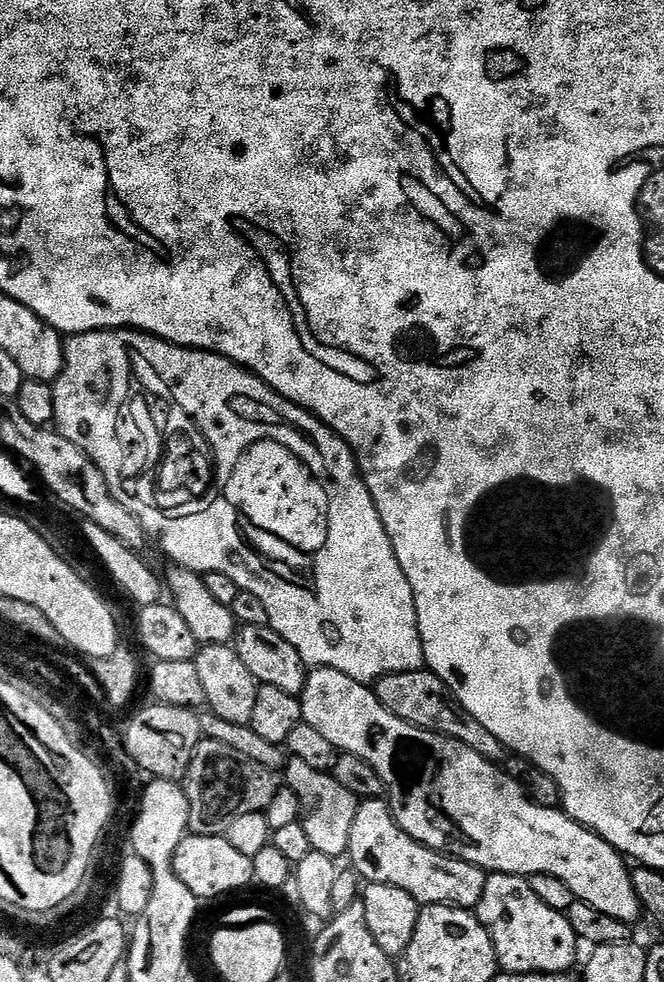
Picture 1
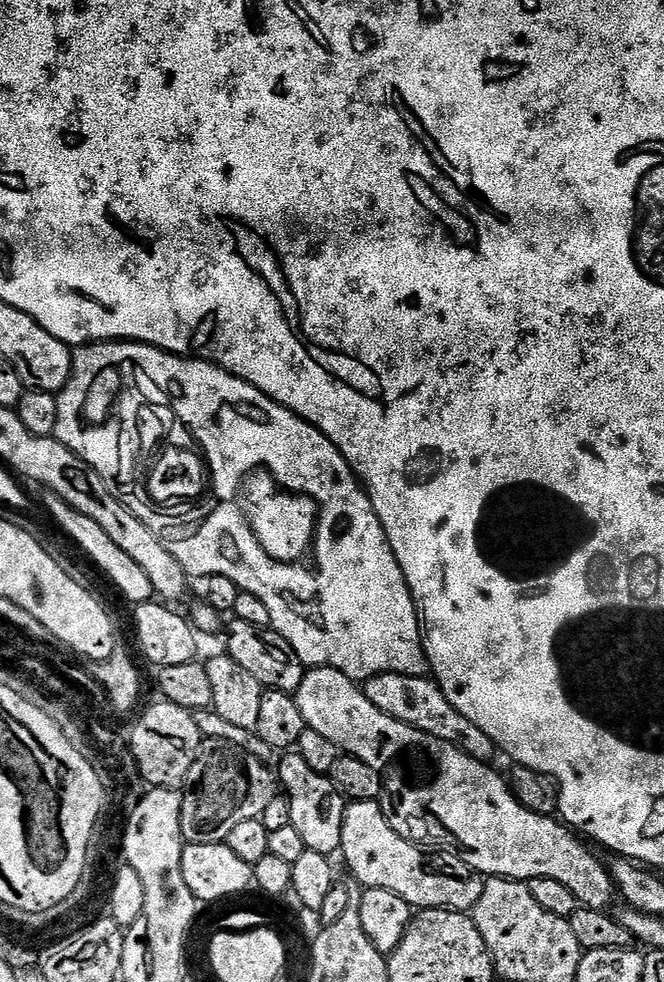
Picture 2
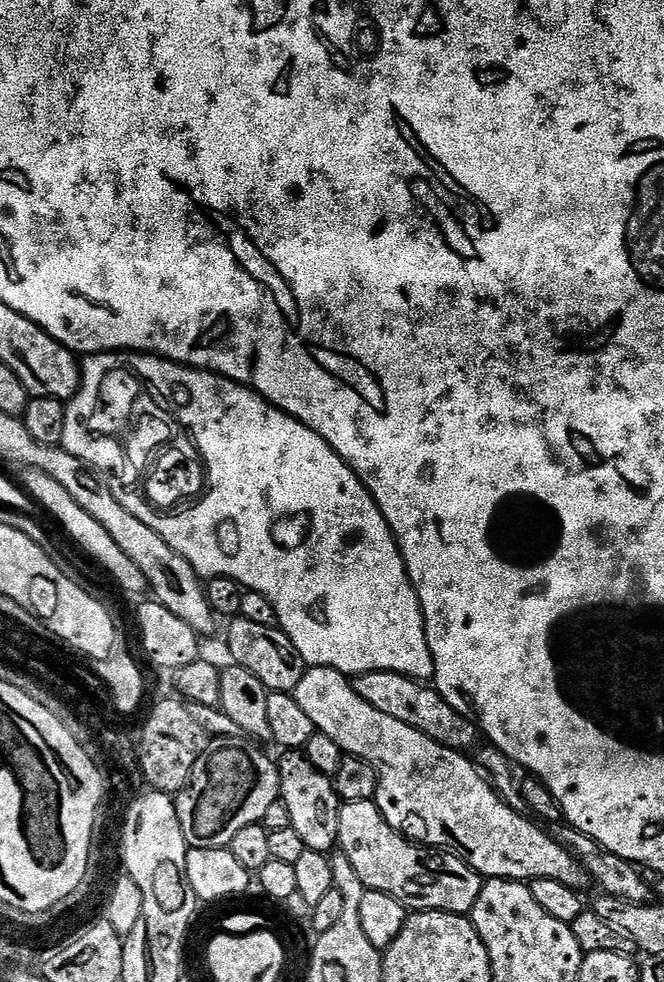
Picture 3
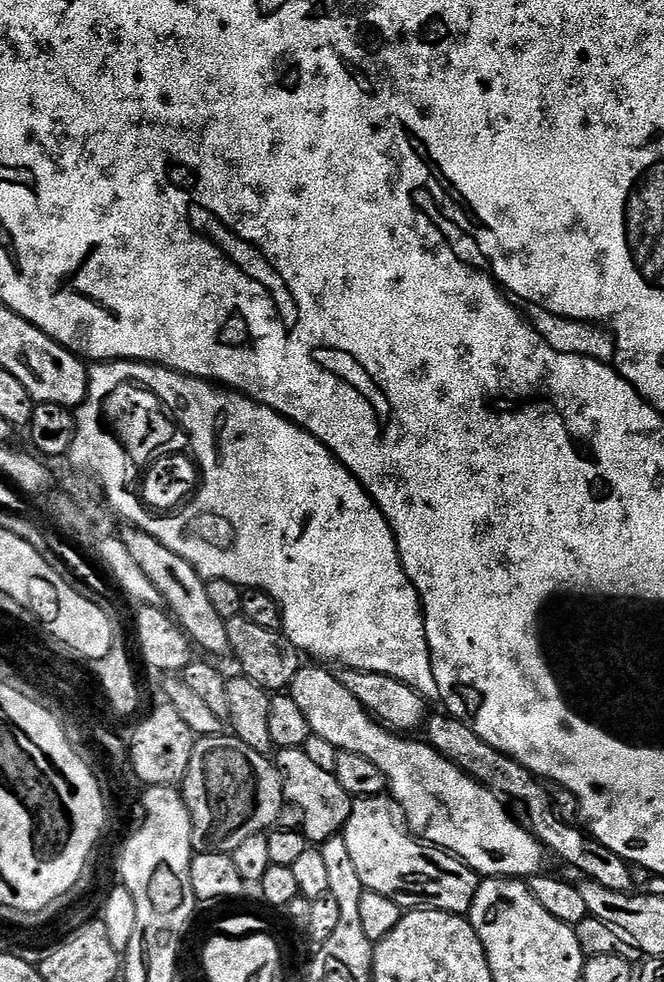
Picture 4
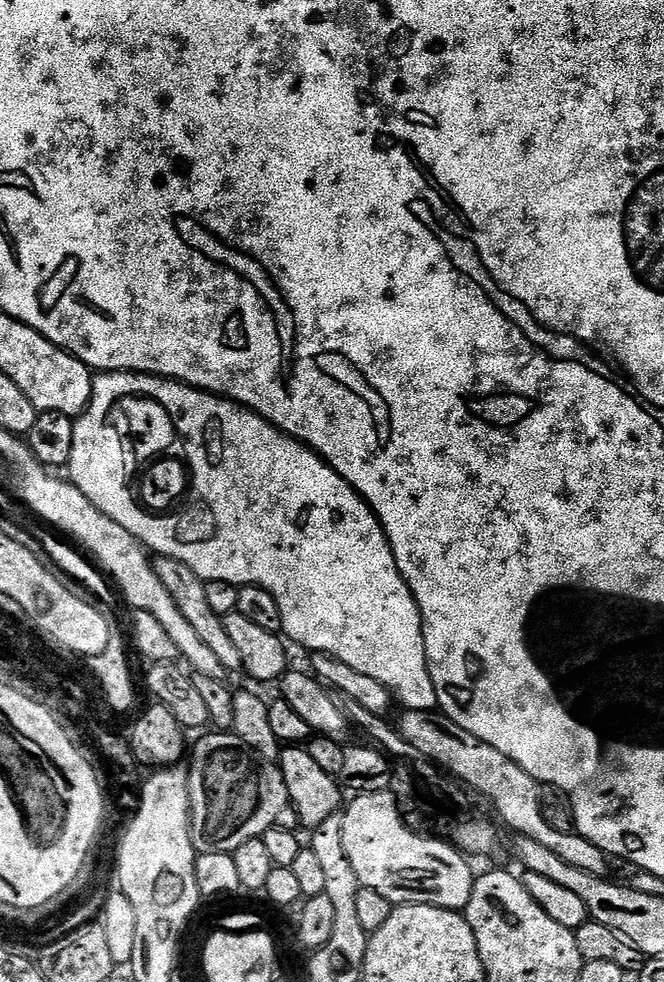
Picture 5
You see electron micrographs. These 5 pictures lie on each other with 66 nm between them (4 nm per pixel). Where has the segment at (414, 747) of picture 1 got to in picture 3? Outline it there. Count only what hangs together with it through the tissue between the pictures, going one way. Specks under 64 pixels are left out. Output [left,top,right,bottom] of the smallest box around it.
[294,667,590,890]

